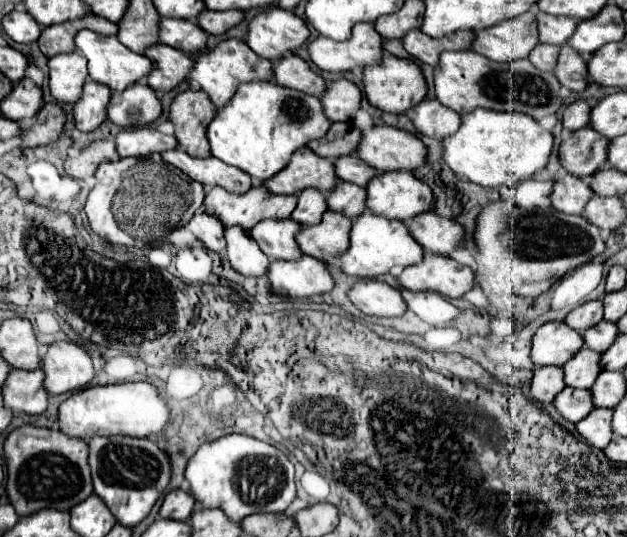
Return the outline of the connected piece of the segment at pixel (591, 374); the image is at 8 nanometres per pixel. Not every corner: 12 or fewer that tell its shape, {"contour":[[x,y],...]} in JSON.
{"contour":[[581,348],[565,366],[565,386],[591,388],[599,352]]}

